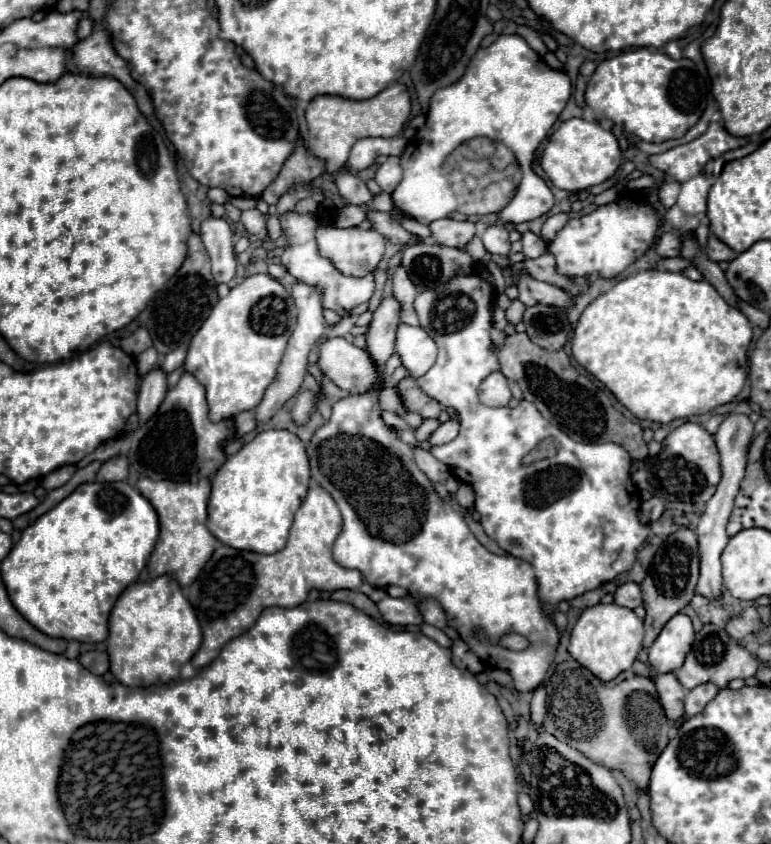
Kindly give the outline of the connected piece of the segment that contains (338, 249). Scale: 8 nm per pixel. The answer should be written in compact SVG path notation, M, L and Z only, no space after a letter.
M332 225L318 229L318 247L338 271L352 277L364 277L374 271L384 255L386 239L376 229L338 229Z

